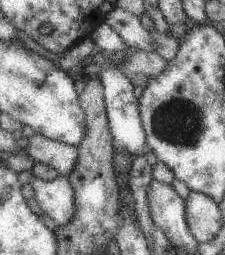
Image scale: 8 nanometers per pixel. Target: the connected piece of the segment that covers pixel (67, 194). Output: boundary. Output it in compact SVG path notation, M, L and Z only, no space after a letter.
M58 176L51 181L31 178L33 198L41 211L55 224L63 226L75 214L73 188L66 176Z

